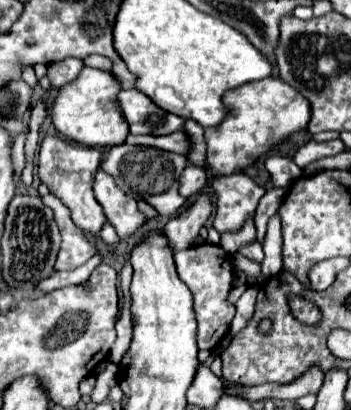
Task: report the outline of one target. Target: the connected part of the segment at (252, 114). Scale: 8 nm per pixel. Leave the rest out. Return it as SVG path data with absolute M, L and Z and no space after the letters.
M264 78L232 88L224 94L222 102L228 106L228 116L224 122L204 130L208 144L208 166L212 166L216 174L230 174L238 168L246 170L256 158L264 156L278 142L298 130L306 130L310 118L308 100L280 78Z

